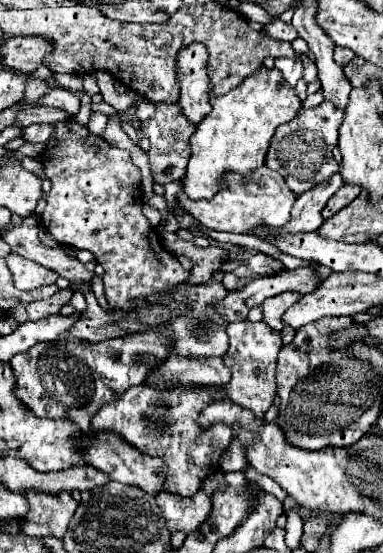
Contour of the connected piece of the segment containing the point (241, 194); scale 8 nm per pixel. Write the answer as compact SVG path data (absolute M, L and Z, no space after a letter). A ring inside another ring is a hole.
M261 168L255 170L247 180L247 184L241 184L241 180L233 174L229 174L225 182L227 182L227 188L219 190L211 200L189 200L183 192L179 192L177 202L185 212L193 214L203 226L211 230L253 234L253 228L259 228L259 226L281 228L289 222L291 208L297 200L297 194L289 190L285 180L281 180L281 176L277 176L277 172L273 172L271 168L269 172L261 172Z

